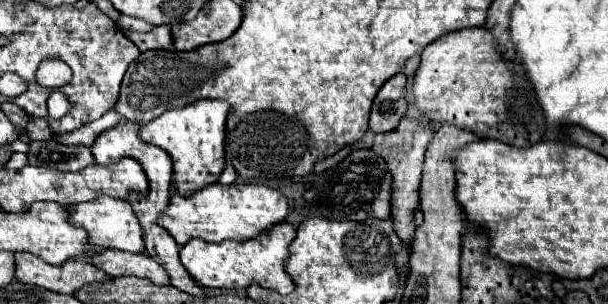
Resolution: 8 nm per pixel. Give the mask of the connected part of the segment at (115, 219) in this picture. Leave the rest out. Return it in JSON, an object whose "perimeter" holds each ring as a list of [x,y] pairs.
{"perimeter":[[[100,196],[90,202],[82,202],[74,208],[70,208],[70,222],[74,226],[84,226],[90,242],[102,248],[116,248],[116,250],[126,250],[126,252],[144,252],[144,234],[142,226],[126,200],[110,198],[110,196]]]}

